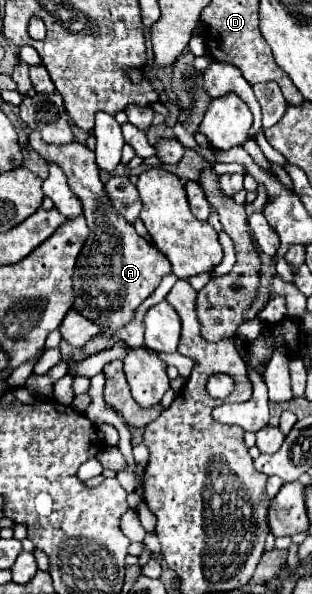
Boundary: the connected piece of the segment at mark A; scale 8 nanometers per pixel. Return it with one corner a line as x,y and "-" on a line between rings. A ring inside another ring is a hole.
39,131
29,135
29,145
43,157
47,163
55,163
67,175
68,184
83,203
84,216
90,229
89,239
77,259
73,285
75,285
75,305
73,309
81,315
95,319
95,323
103,323
107,333
95,337
85,347
85,355
99,353
109,337
123,325
133,319
135,309
145,301
161,283
163,275
171,271
171,263
165,259
157,247
149,245
141,235
135,233
133,225
129,225
113,207
100,180
99,167
95,163
95,153
79,143
53,145
43,143
-
105,209
105,211
103,211

